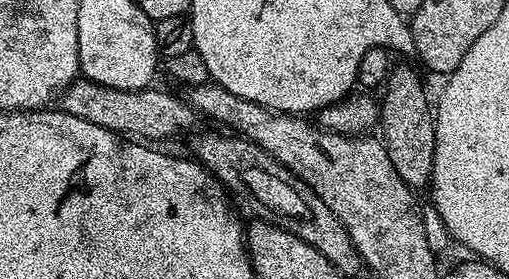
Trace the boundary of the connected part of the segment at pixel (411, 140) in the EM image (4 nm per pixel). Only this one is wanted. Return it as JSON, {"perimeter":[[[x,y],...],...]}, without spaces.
{"perimeter":[[[413,68],[392,69],[379,96],[379,136],[391,158],[391,166],[399,173],[399,178],[414,190],[428,185],[433,179],[433,159],[435,158],[435,116],[431,111],[431,99],[426,92],[426,81],[417,77]]]}

